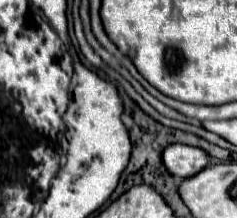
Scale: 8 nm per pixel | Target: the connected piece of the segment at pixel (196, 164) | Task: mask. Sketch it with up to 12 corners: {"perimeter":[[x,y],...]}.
{"perimeter":[[170,144],[162,164],[172,176],[186,178],[206,166],[206,152]]}

